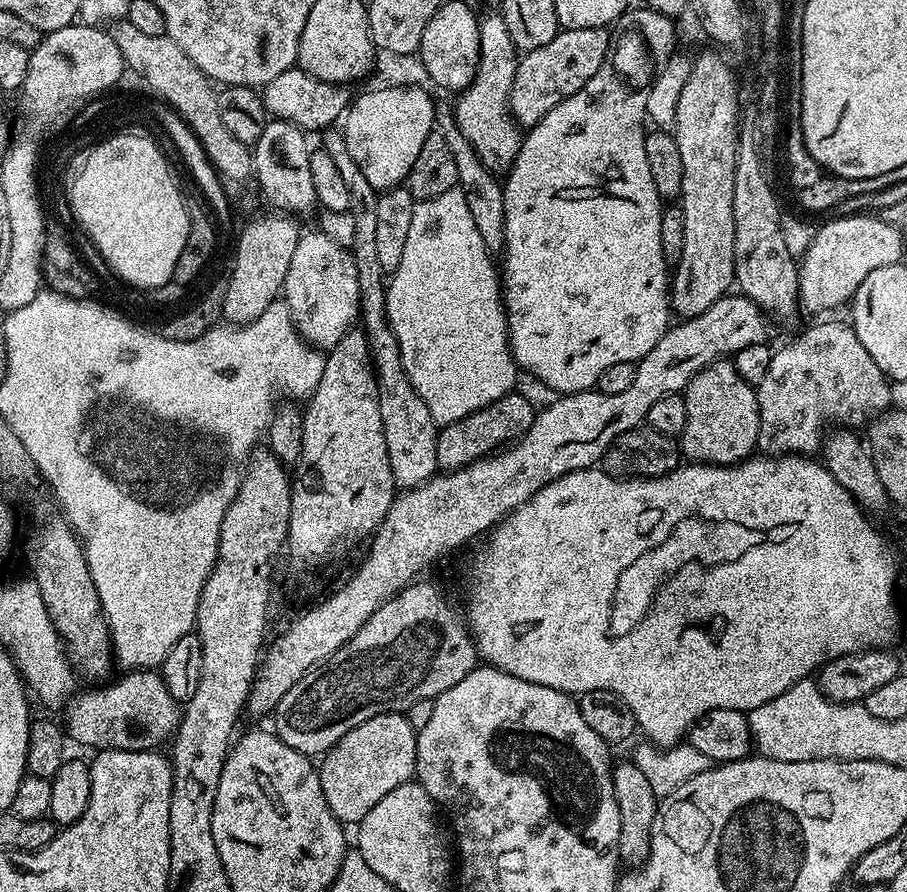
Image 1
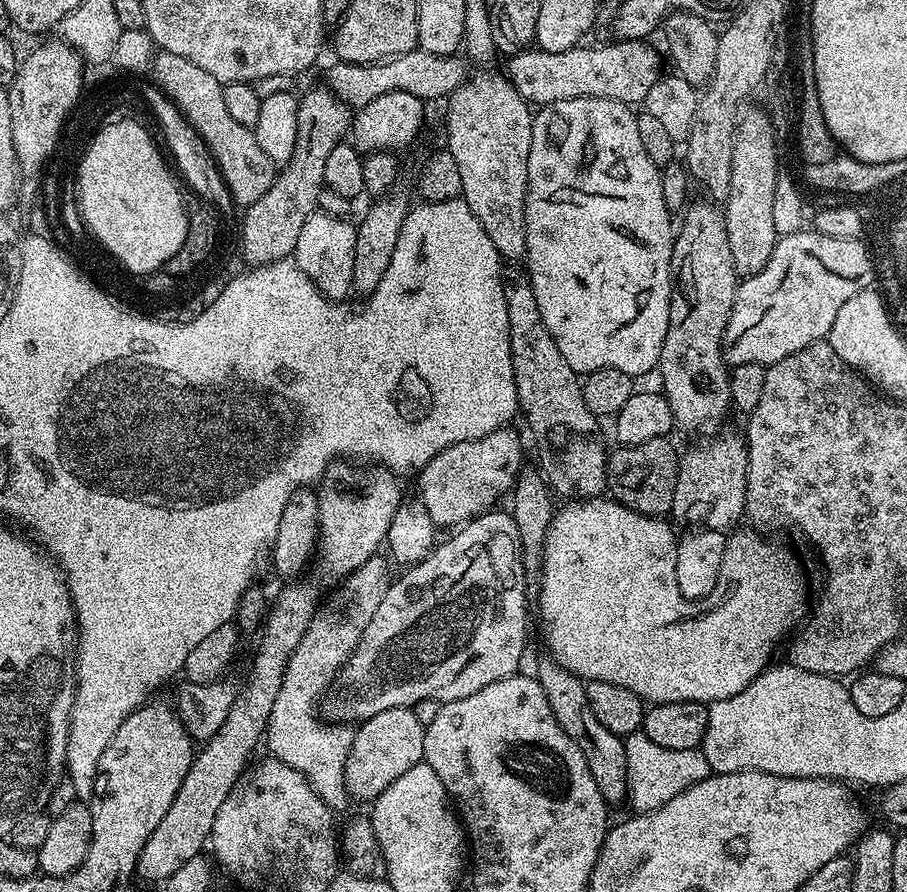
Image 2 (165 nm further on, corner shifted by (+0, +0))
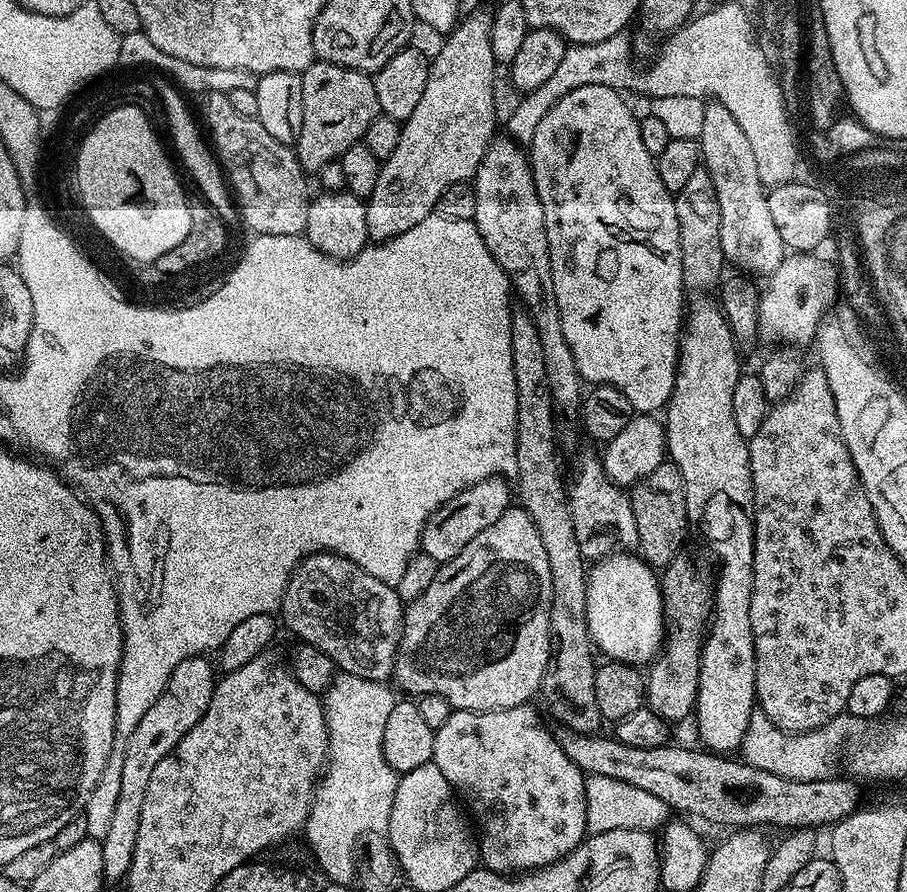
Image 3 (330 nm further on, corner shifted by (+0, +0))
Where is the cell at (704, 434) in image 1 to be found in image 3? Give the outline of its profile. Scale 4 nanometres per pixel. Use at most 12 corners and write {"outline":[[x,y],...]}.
{"outline":[[687,555],[659,577],[664,642],[647,707],[693,715],[714,576]]}

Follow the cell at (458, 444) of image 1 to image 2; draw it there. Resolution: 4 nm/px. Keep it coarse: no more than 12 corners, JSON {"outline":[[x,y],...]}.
{"outline":[[512,426],[458,442],[419,469],[437,529],[497,507],[524,444]]}

